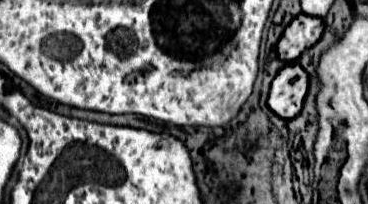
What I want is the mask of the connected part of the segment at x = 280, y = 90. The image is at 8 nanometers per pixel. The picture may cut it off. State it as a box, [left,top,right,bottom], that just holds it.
[268,62,310,120]

